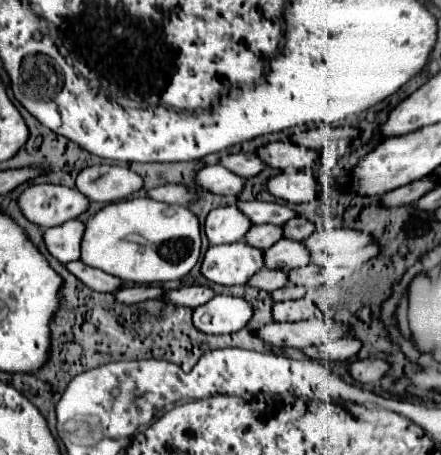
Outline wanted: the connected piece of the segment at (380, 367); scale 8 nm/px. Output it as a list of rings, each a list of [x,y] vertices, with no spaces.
[[[367,358],[367,360],[355,360],[347,366],[351,378],[359,384],[377,384],[383,374],[389,370],[387,368],[389,364],[383,362],[383,360],[373,360],[373,358]]]

